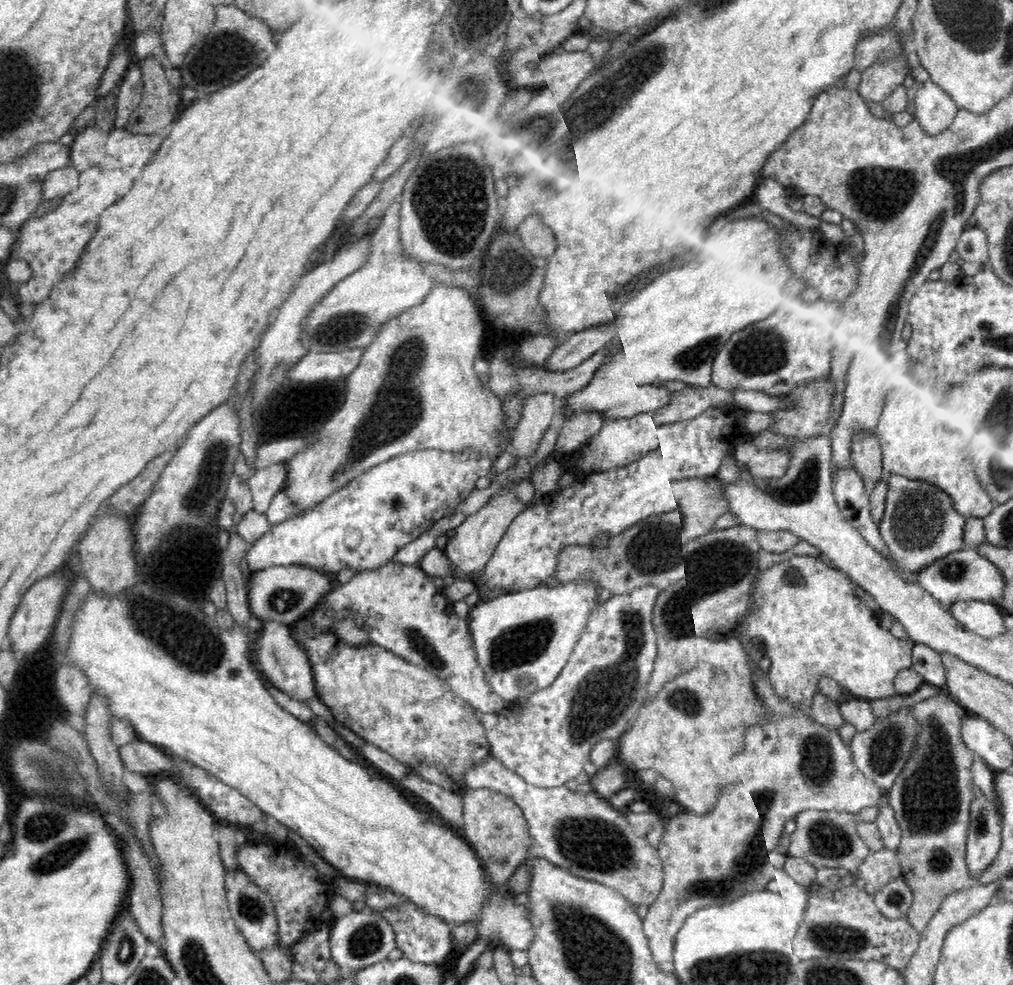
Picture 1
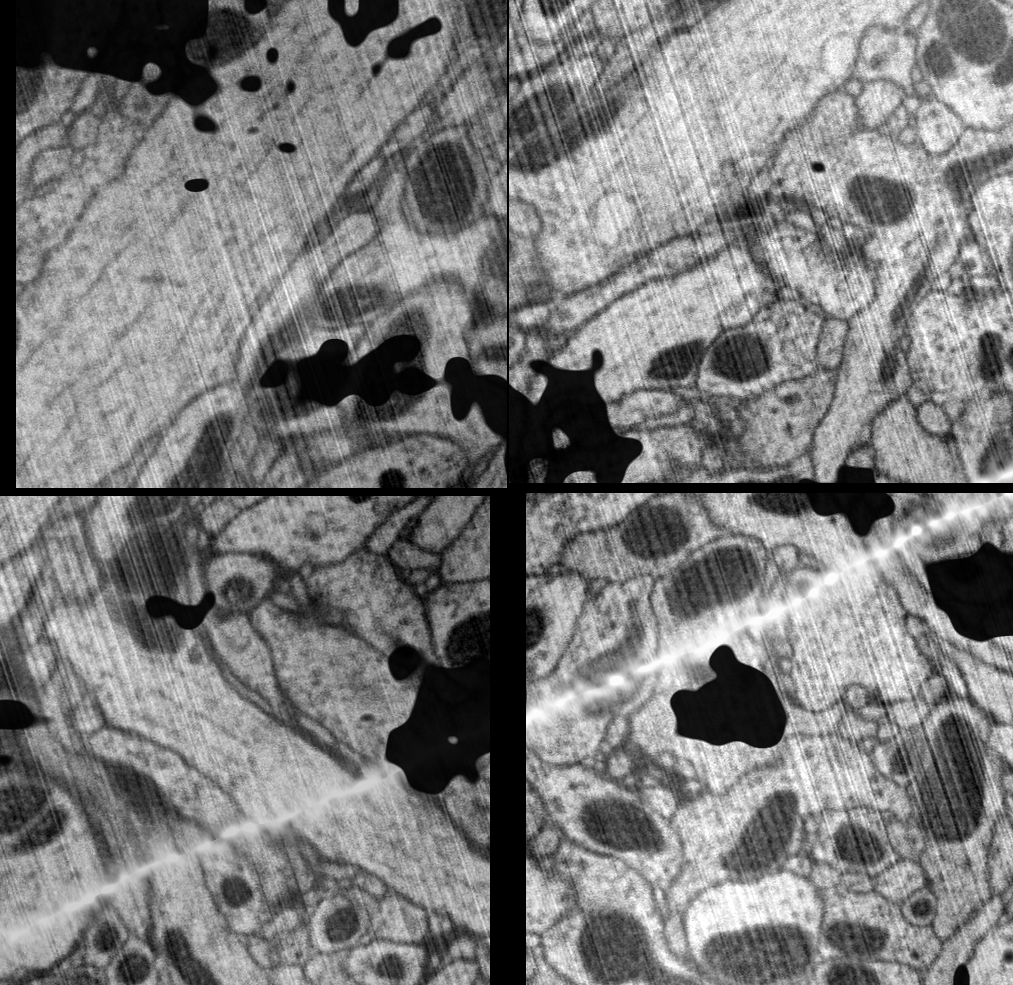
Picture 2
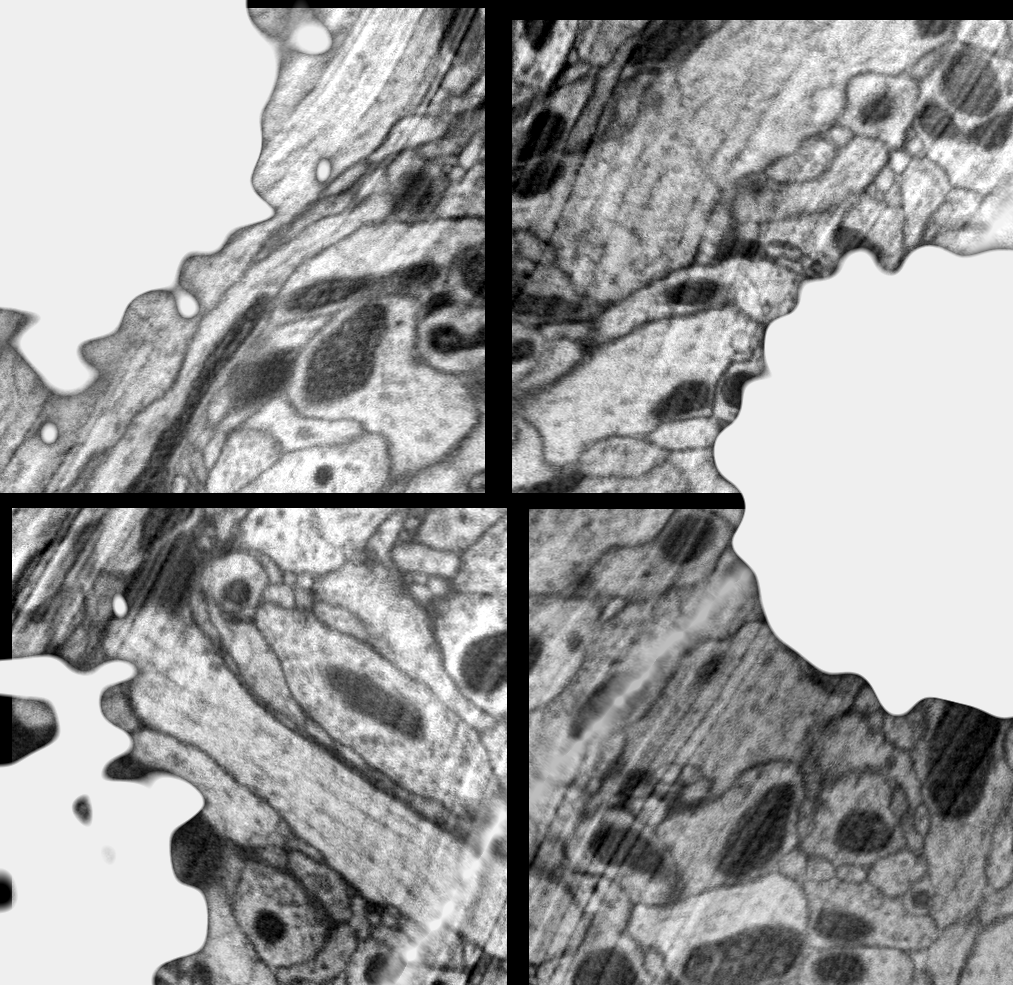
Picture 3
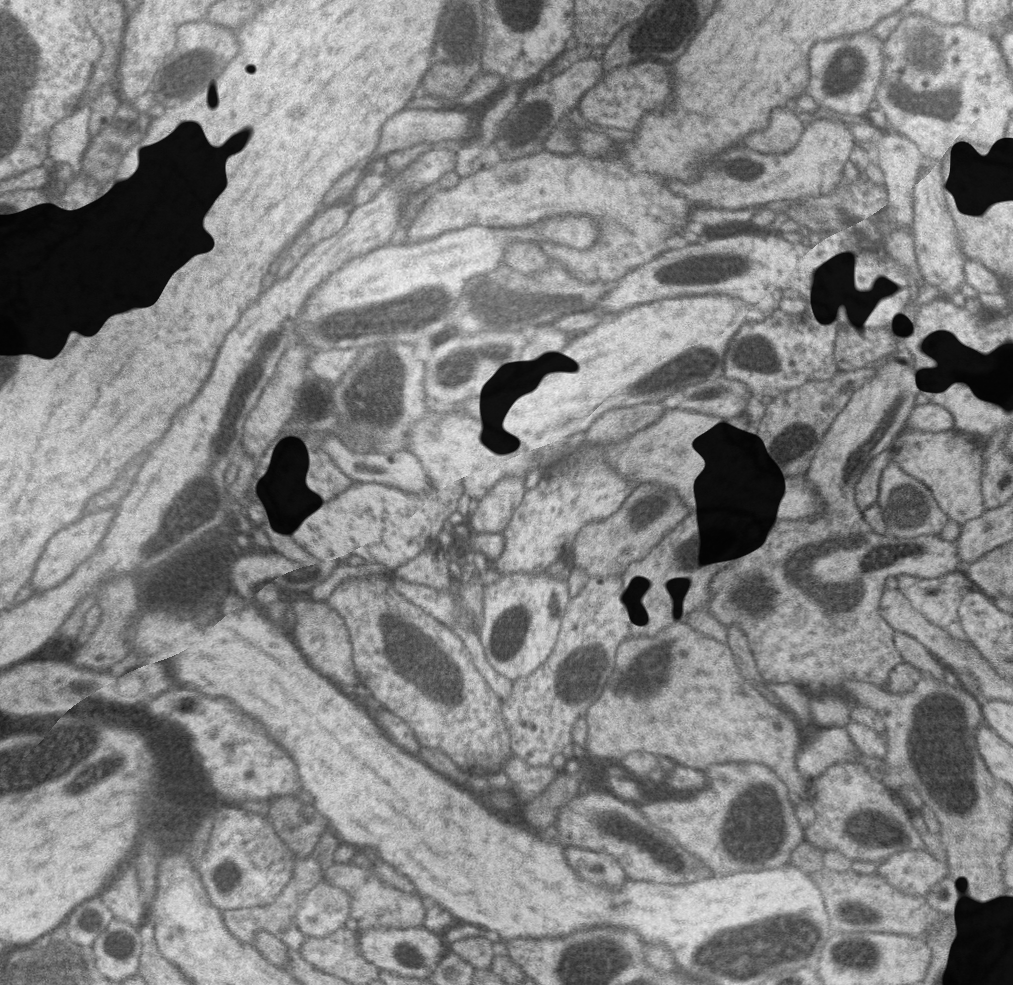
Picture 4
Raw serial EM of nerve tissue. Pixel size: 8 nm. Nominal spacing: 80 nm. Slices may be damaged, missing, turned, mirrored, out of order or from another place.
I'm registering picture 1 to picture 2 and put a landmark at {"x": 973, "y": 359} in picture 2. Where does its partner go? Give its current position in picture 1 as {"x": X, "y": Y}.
{"x": 968, "y": 347}

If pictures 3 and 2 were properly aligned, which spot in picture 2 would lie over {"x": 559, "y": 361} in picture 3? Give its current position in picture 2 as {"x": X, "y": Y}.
{"x": 535, "y": 342}

